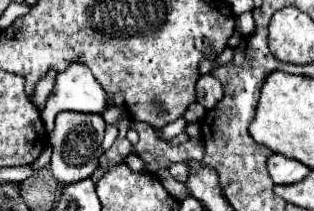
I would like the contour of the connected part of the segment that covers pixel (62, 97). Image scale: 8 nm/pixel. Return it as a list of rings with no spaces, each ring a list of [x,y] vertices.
[[[71,64],[65,72],[57,74],[53,92],[45,102],[41,118],[47,132],[51,132],[55,116],[63,110],[101,114],[105,108],[107,108],[107,92],[95,80],[91,70],[83,64]]]

